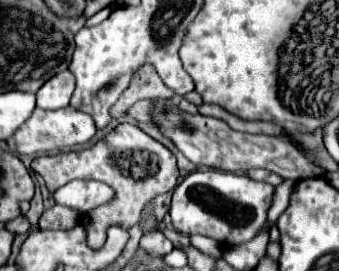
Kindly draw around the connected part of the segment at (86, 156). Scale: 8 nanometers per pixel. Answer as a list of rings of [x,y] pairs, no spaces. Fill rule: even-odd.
[[[120,123],[112,133],[108,133],[104,139],[100,139],[94,147],[72,151],[72,153],[60,153],[54,157],[36,157],[32,161],[32,169],[42,175],[46,187],[58,189],[74,179],[94,179],[110,185],[114,189],[114,199],[108,201],[108,205],[100,205],[100,209],[92,209],[92,213],[80,215],[80,225],[84,225],[88,233],[88,247],[100,249],[106,241],[106,229],[110,225],[122,225],[124,229],[130,229],[132,225],[138,225],[140,211],[148,199],[154,199],[162,193],[168,193],[178,183],[178,165],[174,153],[148,133],[144,133],[138,125],[132,123]],[[118,157],[122,157],[122,163],[134,163],[134,177],[124,175],[118,167]]]

